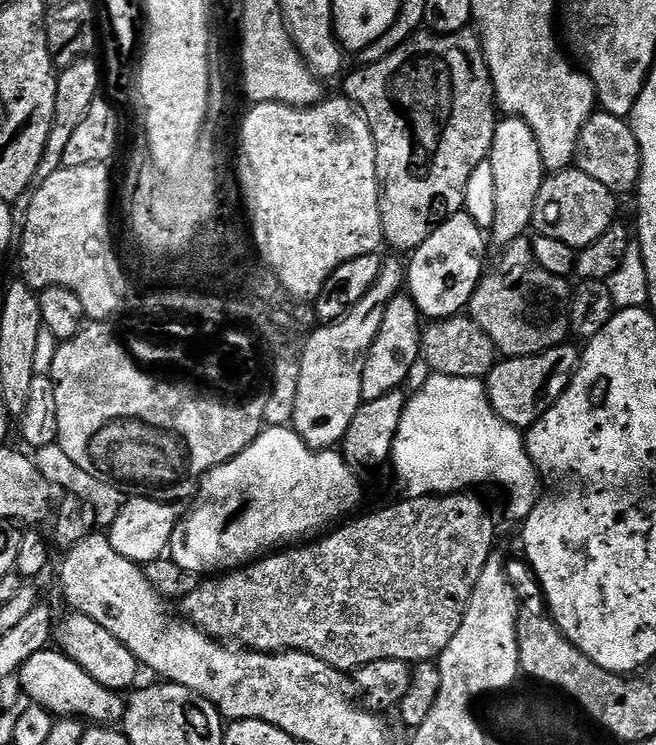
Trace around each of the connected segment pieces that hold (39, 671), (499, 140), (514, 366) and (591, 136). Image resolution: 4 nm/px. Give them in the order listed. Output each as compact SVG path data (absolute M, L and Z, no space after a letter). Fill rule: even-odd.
M45 650L34 654L20 668L20 690L25 697L28 696L33 705L37 708L45 708L47 712L52 713L53 717L75 717L84 722L92 724L102 724L112 726L117 723L124 715L125 701L121 699L115 692L104 688L98 682L94 682L94 678L90 678L90 674L86 674L86 670L82 670L82 666L75 664L72 659L59 650Z
M517 116L501 119L494 130L494 142L488 152L488 162L494 170L494 220L490 240L503 250L515 244L529 231L534 210L534 198L546 179L546 169L534 134Z
M565 342L554 346L550 350L546 350L542 354L534 354L533 356L514 356L511 358L501 359L490 370L490 374L486 377L486 389L488 392L488 400L492 404L492 408L501 418L508 424L514 425L515 428L527 430L532 427L534 422L538 422L546 414L546 410L550 410L550 406L554 406L554 402L558 402L558 398L566 389L572 380L572 375L576 373L576 369L580 366L581 349L575 348L572 342Z
M603 110L593 111L580 131L574 164L581 172L590 174L590 178L602 182L606 190L617 194L635 193L636 183L640 180L640 147L632 133L631 123L623 116L611 116Z

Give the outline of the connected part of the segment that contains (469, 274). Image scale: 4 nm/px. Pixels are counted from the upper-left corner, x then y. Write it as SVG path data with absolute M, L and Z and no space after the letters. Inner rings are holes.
M462 211L435 228L430 238L426 238L426 242L422 242L422 246L418 246L415 252L411 253L409 260L412 261L407 261L406 264L406 288L421 317L432 322L439 322L459 316L467 309L468 303L472 301L474 290L480 285L480 277L486 271L484 240L486 244L485 229L479 228L471 217Z

